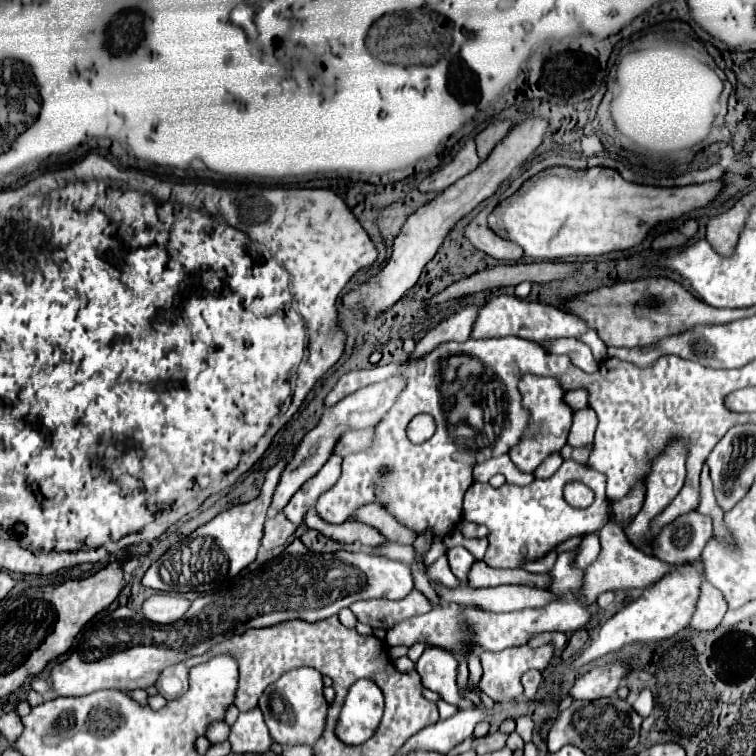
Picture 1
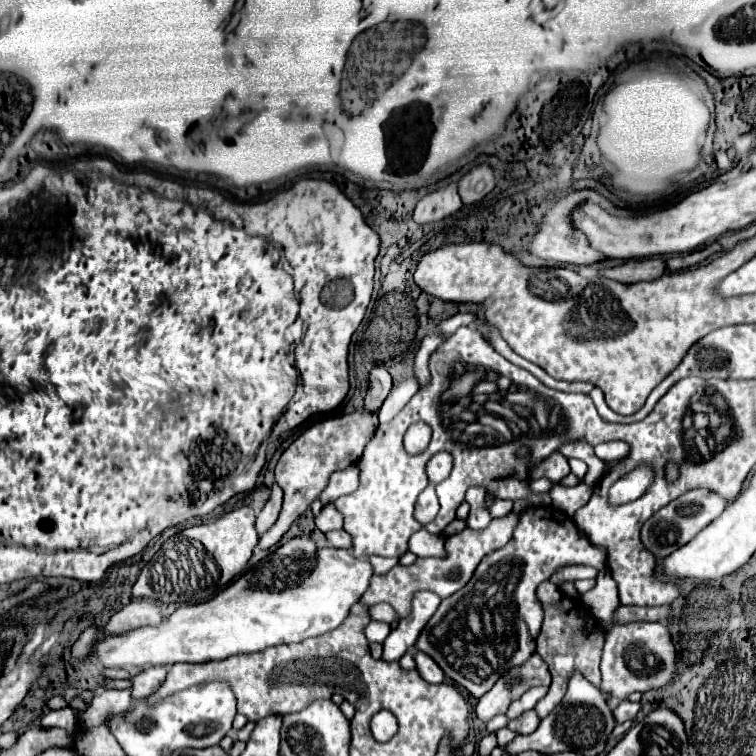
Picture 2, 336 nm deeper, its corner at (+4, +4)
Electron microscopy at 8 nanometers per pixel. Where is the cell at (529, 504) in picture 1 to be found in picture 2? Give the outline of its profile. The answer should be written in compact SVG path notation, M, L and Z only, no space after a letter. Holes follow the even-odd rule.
M550 505L528 507L520 513L520 521L514 529L512 539L502 549L488 553L476 567L474 577L468 581L468 585L440 603L440 609L426 623L414 647L430 655L442 667L446 677L468 689L476 699L482 697L502 673L524 663L534 653L534 637L530 637L528 629L540 629L544 617L542 605L536 599L536 587L542 581L550 579L550 575L566 563L584 563L594 565L596 569L604 569L606 557L584 537L572 517L566 513L554 513Z

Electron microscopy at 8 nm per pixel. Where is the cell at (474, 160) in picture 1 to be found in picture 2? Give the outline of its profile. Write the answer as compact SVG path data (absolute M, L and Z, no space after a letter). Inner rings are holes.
M450 183L446 187L440 187L440 189L424 195L416 203L412 219L416 223L424 225L424 223L432 223L432 221L444 219L444 217L452 215L454 211L458 211L460 207L462 207L462 199L458 195L458 185Z

